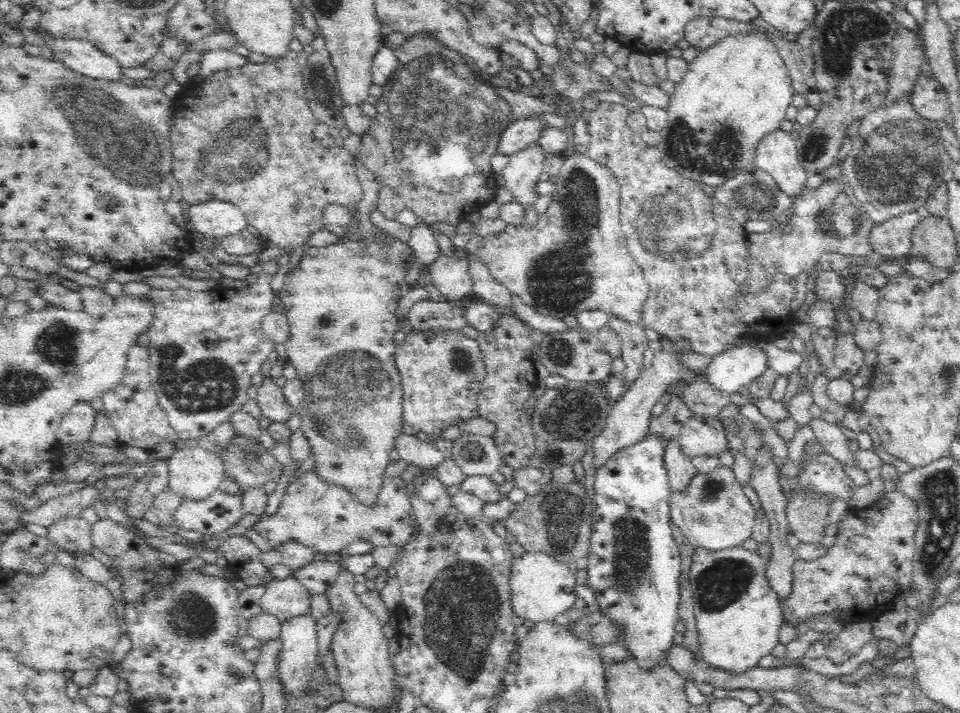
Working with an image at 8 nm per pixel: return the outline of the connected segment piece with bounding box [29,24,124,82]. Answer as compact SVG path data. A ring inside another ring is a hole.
M39 24L29 30L35 36L42 36L46 41L46 48L53 53L52 58L62 62L73 72L94 79L116 82L124 77L122 67L117 60L98 51L98 48L88 40L52 36L43 28L39 28Z

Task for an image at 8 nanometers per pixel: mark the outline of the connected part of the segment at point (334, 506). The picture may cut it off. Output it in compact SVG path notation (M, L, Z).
M307 465L302 473L288 486L278 510L274 514L264 514L245 532L244 536L262 553L286 542L298 542L324 554L345 552L354 542L370 542L373 547L404 548L416 534L412 495L428 478L438 478L438 467L421 470L412 482L404 482L401 476L384 476L374 504L364 504L350 489L324 481L312 465Z

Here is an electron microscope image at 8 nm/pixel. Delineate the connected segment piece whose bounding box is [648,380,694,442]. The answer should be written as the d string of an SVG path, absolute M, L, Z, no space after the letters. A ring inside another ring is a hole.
M686 380L675 384L665 400L667 405L661 416L654 416L649 425L648 436L656 436L663 440L679 441L682 426L694 416L683 402L682 392L684 391Z

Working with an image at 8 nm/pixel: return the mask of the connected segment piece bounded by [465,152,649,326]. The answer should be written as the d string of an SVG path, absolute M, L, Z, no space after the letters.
M575 152L565 155L561 171L556 176L552 202L544 214L538 215L533 226L508 225L500 233L478 235L467 242L465 250L488 267L496 282L544 316L564 319L585 310L604 311L625 323L643 326L643 306L649 295L649 286L642 268L626 248L619 207L620 183L610 169Z

